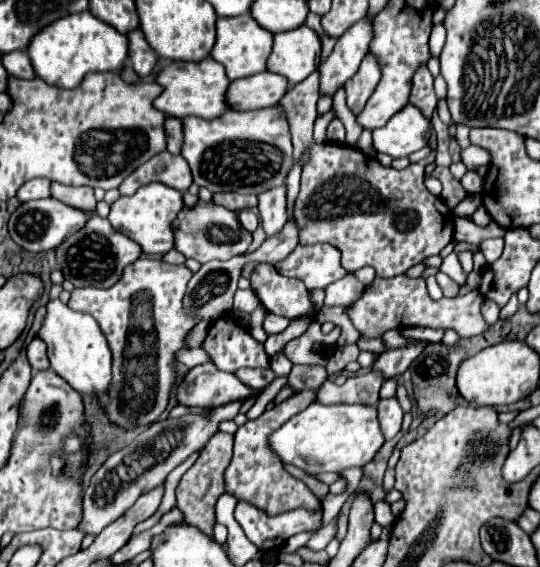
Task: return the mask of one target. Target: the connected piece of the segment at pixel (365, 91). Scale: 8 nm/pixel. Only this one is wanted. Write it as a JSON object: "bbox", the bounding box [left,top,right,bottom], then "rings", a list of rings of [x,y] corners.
{"bbox":[344,55,380,115],"rings":[[[368,55],[368,57],[362,59],[362,65],[360,65],[358,73],[352,79],[348,79],[348,83],[344,85],[346,103],[348,103],[348,107],[354,115],[358,115],[364,109],[364,105],[366,105],[368,97],[372,95],[378,81],[380,81],[378,63],[372,55]]]}

